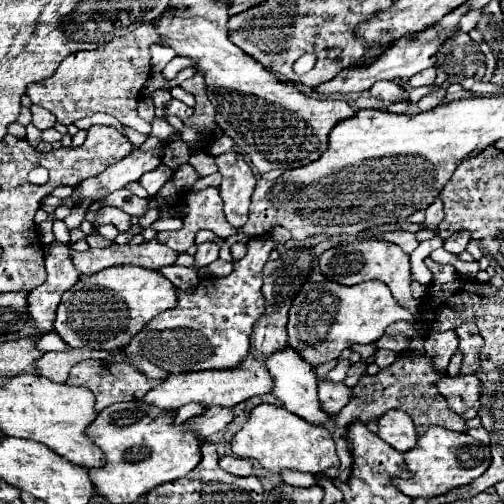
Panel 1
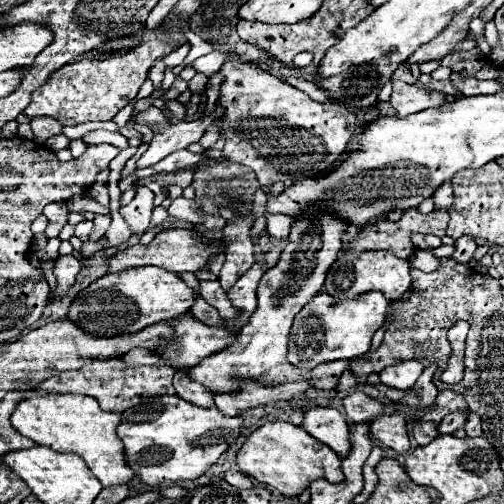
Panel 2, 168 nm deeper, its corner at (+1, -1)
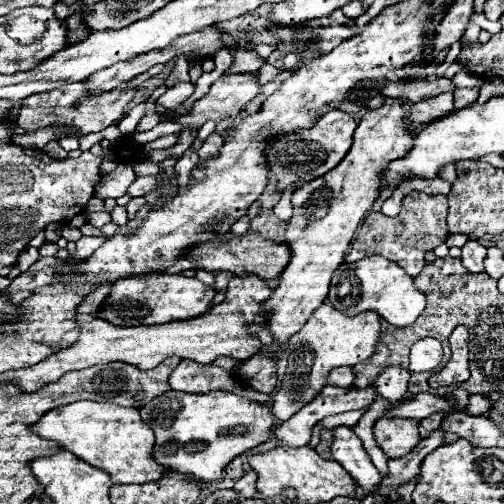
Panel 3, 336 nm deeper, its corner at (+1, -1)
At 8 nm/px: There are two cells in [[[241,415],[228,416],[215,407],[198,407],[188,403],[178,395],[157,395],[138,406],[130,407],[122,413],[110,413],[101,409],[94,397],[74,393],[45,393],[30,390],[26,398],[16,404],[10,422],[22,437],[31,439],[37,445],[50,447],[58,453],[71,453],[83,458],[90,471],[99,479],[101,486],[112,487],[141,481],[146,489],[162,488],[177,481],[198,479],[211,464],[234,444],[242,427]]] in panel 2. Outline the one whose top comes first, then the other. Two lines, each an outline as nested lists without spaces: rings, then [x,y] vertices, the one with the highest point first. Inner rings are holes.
[[[30,390],[16,404],[10,418],[11,426],[22,437],[37,445],[50,447],[58,453],[71,453],[83,458],[101,486],[112,487],[135,481],[132,469],[124,462],[124,447],[116,435],[120,413],[101,409],[94,397],[74,393],[45,393]]]
[[[157,395],[138,406],[130,407],[120,413],[120,423],[116,427],[117,438],[124,447],[124,462],[132,469],[135,480],[146,489],[162,488],[177,481],[198,479],[204,475],[211,464],[216,463],[220,456],[234,444],[242,427],[241,415],[228,416],[220,413],[215,407],[198,407],[188,403],[178,395]]]

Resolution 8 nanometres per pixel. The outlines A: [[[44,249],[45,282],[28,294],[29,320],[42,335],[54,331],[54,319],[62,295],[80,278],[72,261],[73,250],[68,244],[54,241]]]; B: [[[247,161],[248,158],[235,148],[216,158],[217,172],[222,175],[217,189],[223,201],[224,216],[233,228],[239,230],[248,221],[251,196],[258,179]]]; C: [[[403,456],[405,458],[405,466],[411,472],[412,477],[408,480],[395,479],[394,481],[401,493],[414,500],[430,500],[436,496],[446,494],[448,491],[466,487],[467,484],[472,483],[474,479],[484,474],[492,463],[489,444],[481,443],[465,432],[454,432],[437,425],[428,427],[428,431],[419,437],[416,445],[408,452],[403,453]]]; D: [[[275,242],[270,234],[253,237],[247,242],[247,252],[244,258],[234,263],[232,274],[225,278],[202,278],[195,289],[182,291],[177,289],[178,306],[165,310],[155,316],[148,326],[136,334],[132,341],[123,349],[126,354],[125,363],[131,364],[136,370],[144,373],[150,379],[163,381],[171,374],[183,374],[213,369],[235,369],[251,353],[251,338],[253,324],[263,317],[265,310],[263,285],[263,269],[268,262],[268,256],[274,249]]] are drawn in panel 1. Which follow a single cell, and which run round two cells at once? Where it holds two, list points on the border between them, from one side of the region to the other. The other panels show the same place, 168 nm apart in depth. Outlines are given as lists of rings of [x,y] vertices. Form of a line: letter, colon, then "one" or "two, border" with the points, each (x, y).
A: one
B: one
C: one
D: one

